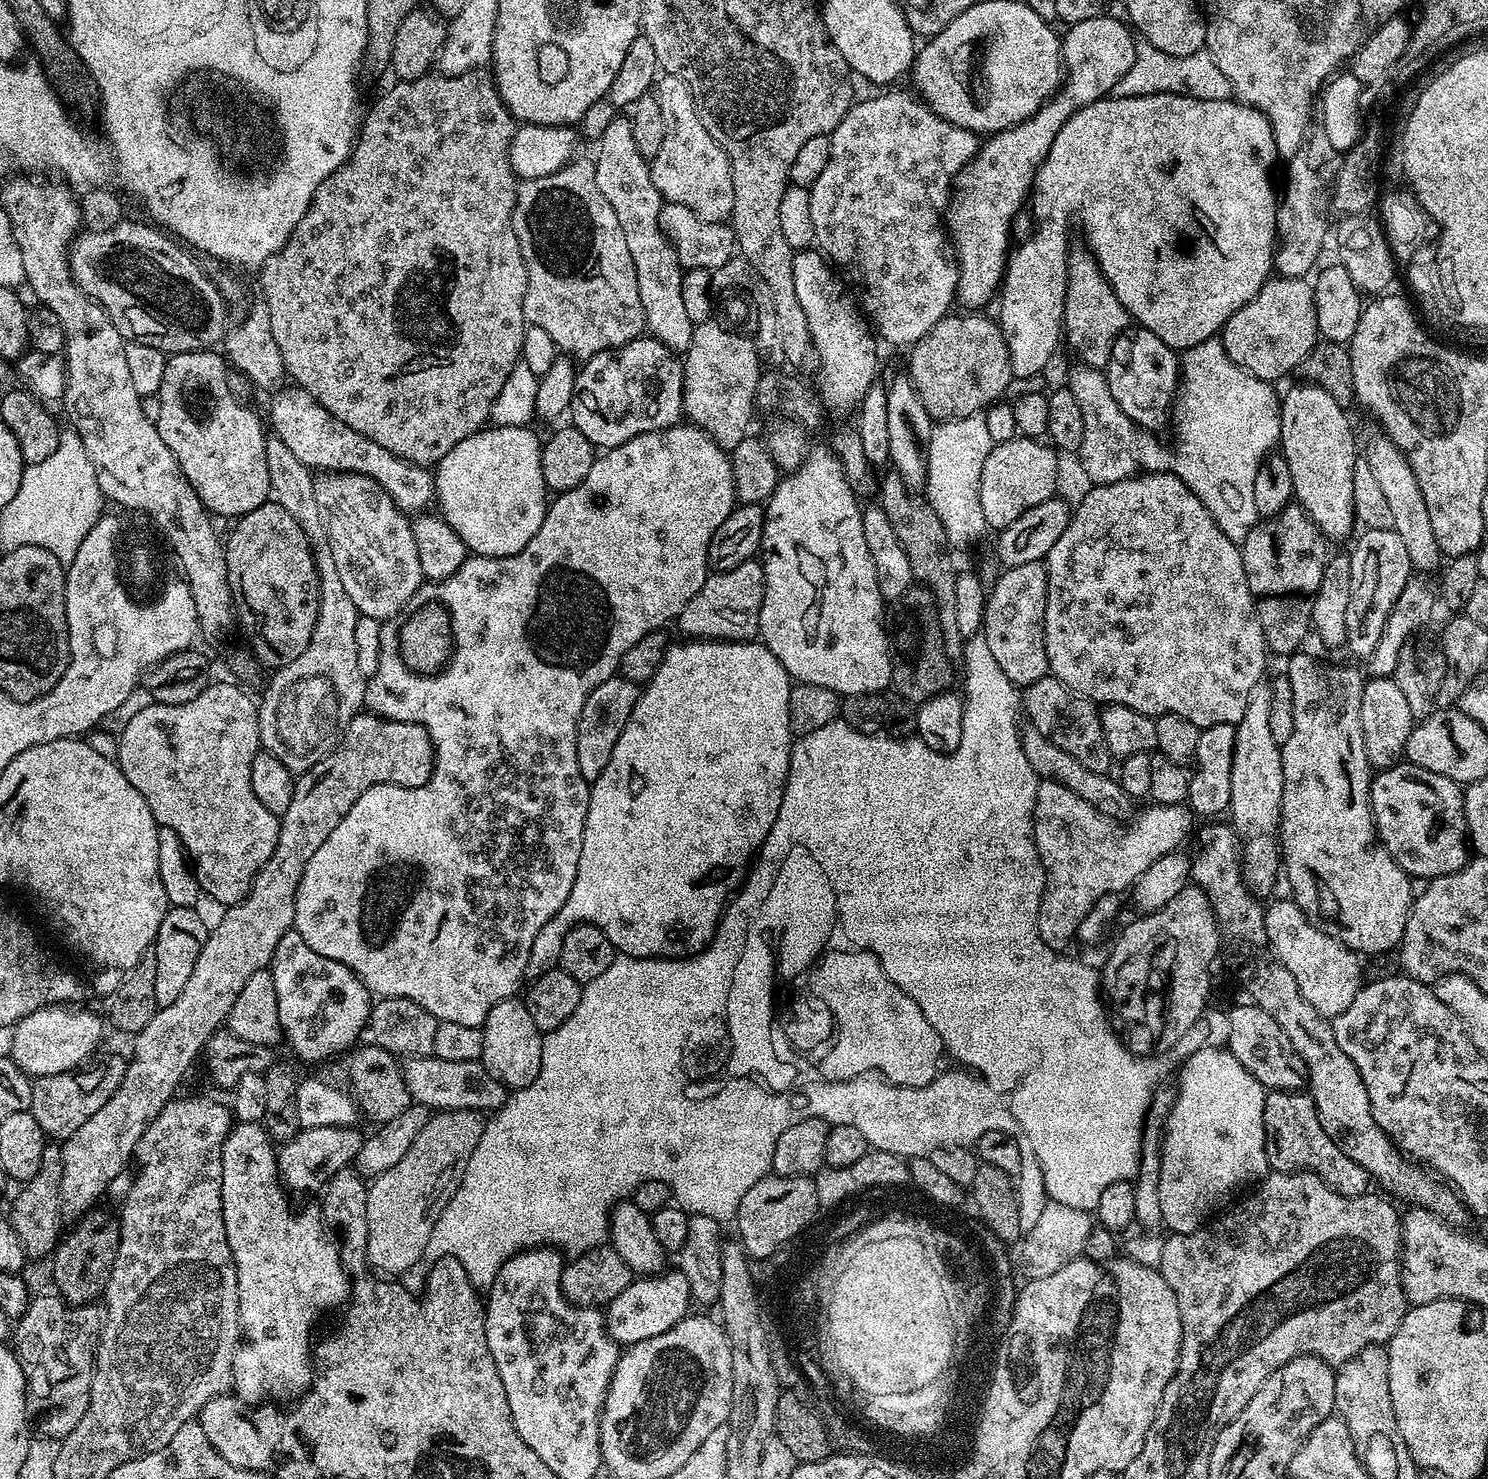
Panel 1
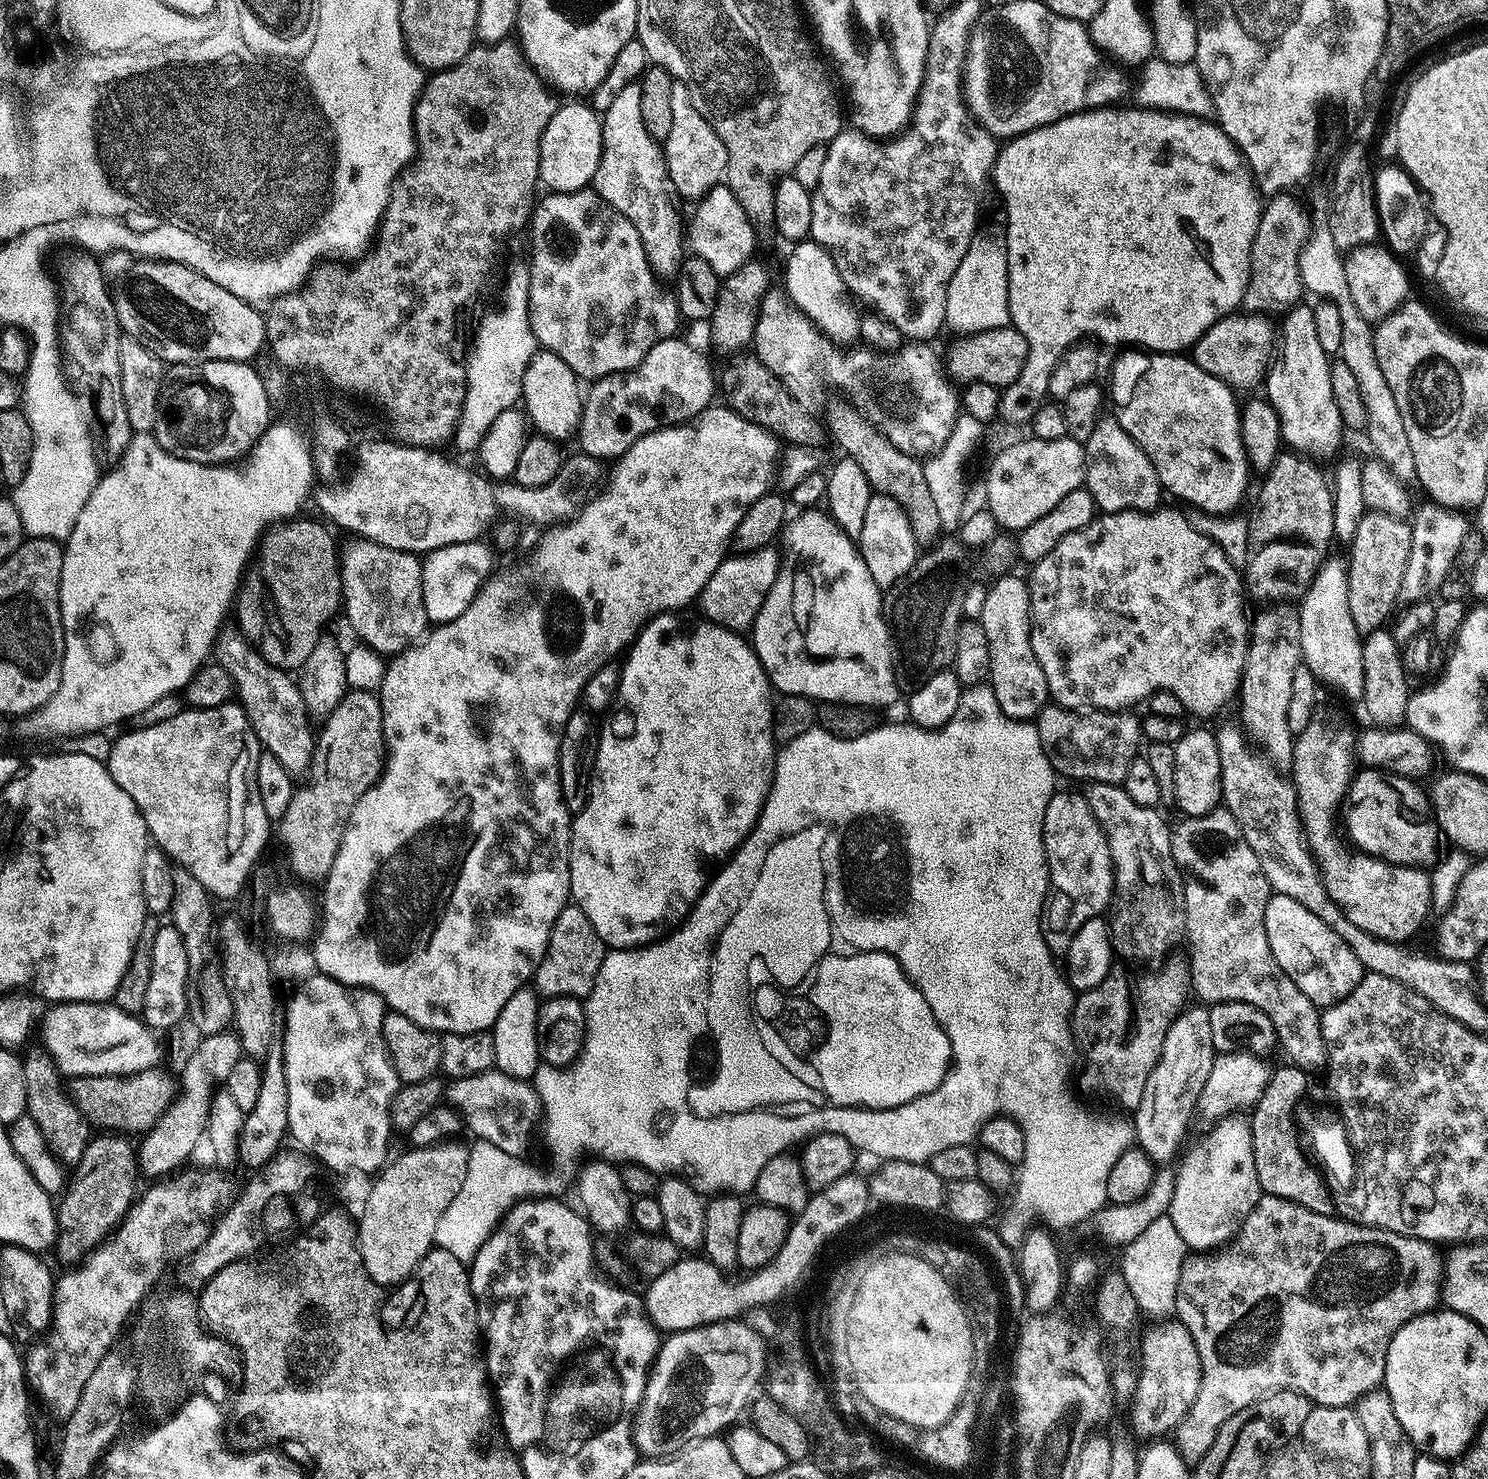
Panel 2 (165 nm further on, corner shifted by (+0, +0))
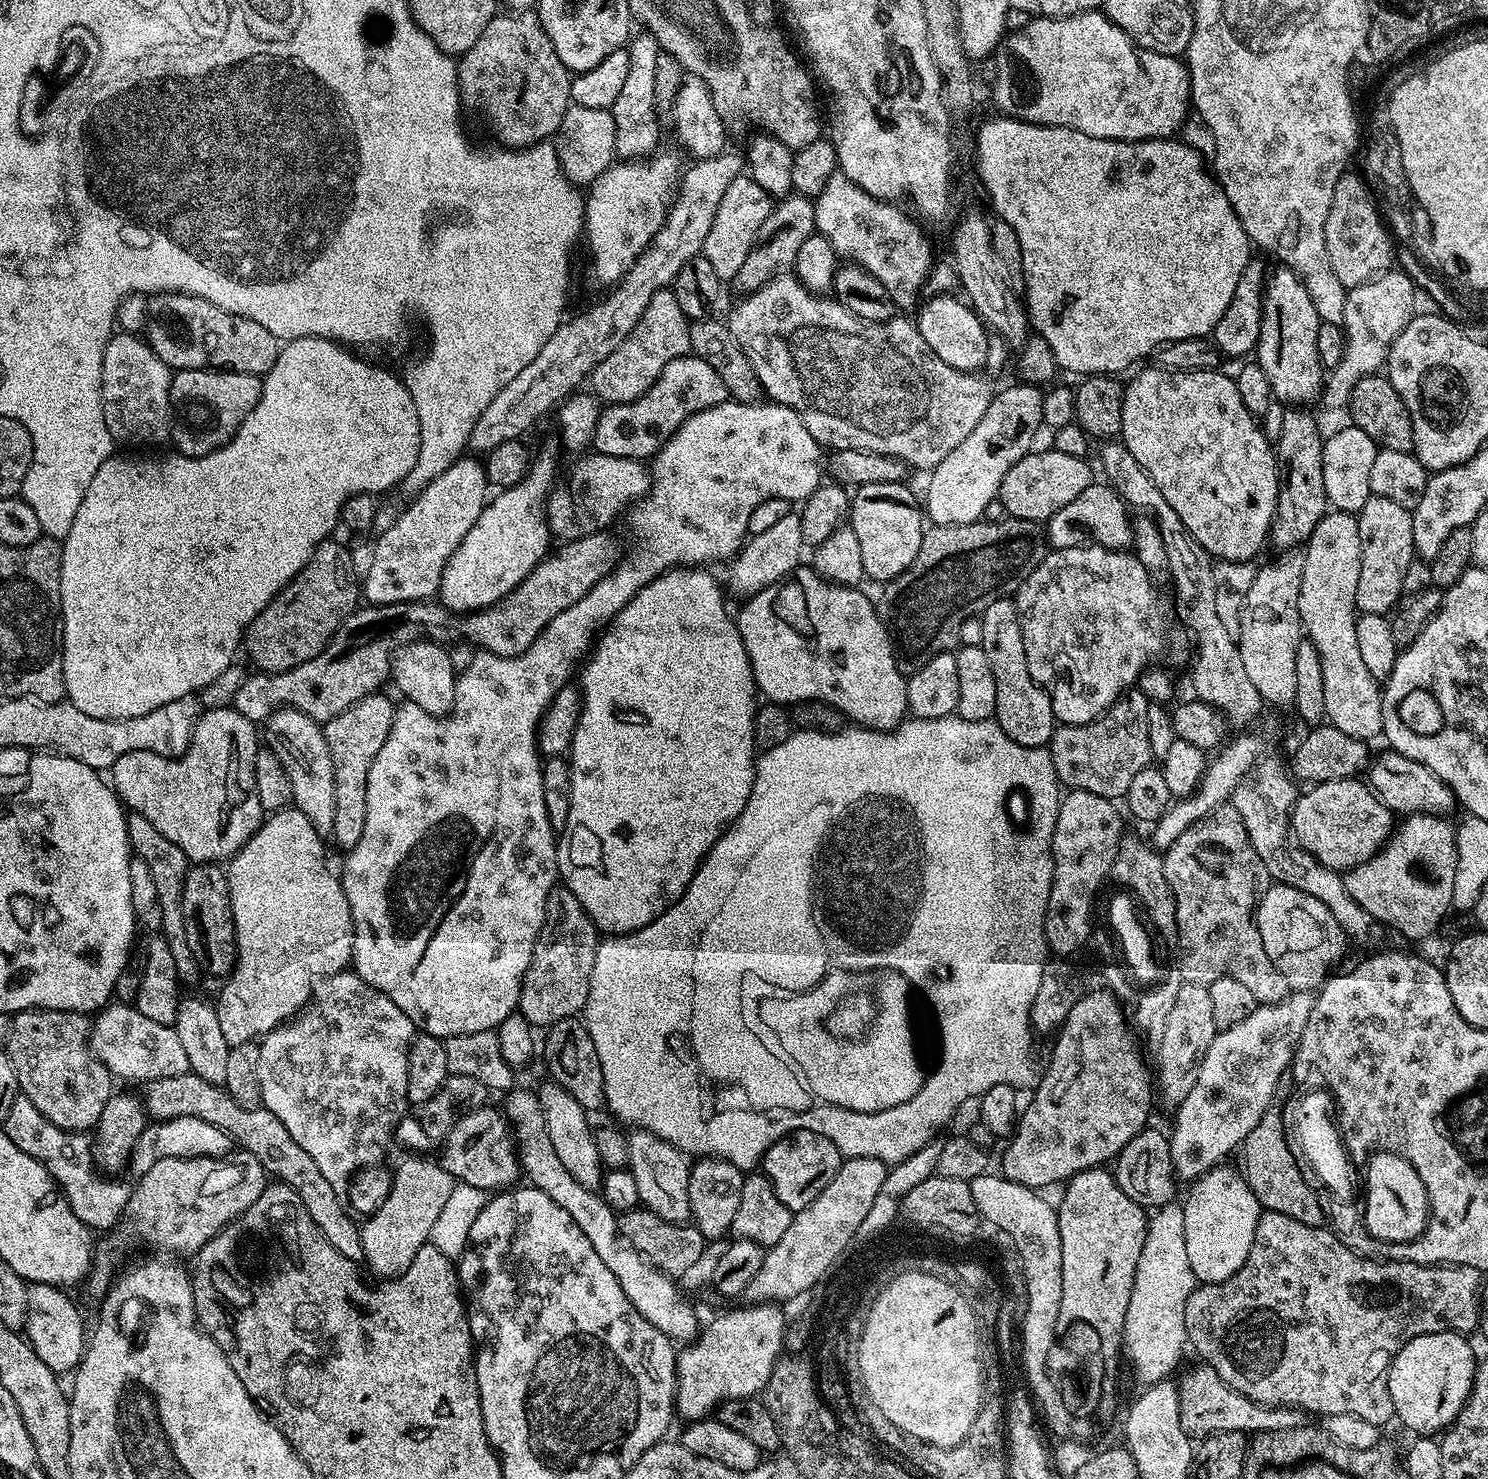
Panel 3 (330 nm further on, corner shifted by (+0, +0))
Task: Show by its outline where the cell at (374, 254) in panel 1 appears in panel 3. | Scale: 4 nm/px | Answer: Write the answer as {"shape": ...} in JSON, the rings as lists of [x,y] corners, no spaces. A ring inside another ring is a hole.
{"shape":[[[516,10],[508,15],[512,16],[496,15],[486,30],[482,30],[478,42],[474,42],[474,46],[470,46],[470,50],[459,57],[456,73],[461,101],[467,107],[469,104],[470,107],[477,108],[484,115],[485,122],[500,139],[497,141],[505,148],[528,148],[532,144],[545,143],[559,132],[562,118],[572,104],[572,76],[562,58],[558,58],[558,50],[554,50],[554,42],[550,42],[535,11]]]}

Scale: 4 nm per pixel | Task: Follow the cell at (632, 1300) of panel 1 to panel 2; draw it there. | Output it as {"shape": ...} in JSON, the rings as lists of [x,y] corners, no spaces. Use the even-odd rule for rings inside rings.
{"shape":[[[856,1175],[843,1176],[838,1178],[838,1182],[830,1182],[830,1186],[813,1191],[806,1208],[795,1213],[789,1223],[781,1249],[772,1261],[753,1271],[748,1276],[749,1280],[728,1280],[732,1278],[703,1258],[677,1260],[670,1270],[666,1270],[666,1274],[658,1274],[658,1278],[647,1285],[645,1292],[648,1293],[643,1293],[644,1311],[652,1325],[661,1333],[671,1334],[714,1322],[734,1320],[755,1308],[775,1305],[775,1300],[782,1299],[795,1284],[803,1281],[829,1241],[839,1237],[844,1232],[843,1228],[858,1223],[867,1214],[870,1205],[868,1182],[863,1175]]]}

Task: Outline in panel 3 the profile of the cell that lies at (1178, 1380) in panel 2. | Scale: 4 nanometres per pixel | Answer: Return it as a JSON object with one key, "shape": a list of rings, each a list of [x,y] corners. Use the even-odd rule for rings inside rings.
{"shape":[[[1199,1367],[1190,1369],[1178,1380],[1180,1421],[1182,1430],[1189,1438],[1203,1438],[1219,1432],[1255,1434],[1270,1430],[1294,1430],[1294,1426],[1306,1423],[1305,1413],[1301,1409],[1255,1404],[1249,1396],[1244,1396],[1226,1382],[1222,1382],[1222,1378],[1214,1369]]]}

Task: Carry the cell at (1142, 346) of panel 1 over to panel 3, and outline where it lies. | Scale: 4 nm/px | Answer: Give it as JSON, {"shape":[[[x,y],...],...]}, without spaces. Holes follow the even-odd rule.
{"shape":[[[1151,366],[1144,368],[1132,381],[1127,381],[1122,402],[1122,426],[1119,439],[1134,454],[1134,462],[1146,470],[1148,477],[1158,486],[1162,498],[1170,502],[1170,510],[1178,514],[1178,518],[1188,528],[1188,533],[1208,551],[1216,560],[1233,560],[1234,562],[1252,562],[1257,558],[1260,547],[1268,544],[1272,530],[1272,520],[1276,517],[1276,503],[1280,489],[1280,470],[1276,467],[1276,453],[1270,436],[1260,429],[1261,421],[1246,410],[1246,402],[1242,402],[1242,394],[1238,394],[1238,386],[1231,375],[1223,376],[1220,370],[1197,370],[1195,372],[1171,372],[1168,368]]]}

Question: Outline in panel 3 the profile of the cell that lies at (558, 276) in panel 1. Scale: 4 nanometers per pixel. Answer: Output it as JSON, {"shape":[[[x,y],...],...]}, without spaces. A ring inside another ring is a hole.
{"shape":[[[671,290],[654,294],[642,318],[638,318],[638,326],[630,330],[626,342],[622,342],[610,358],[602,358],[593,370],[590,377],[591,395],[605,405],[637,400],[654,384],[658,374],[666,370],[666,362],[691,353],[689,323],[688,316],[682,314],[682,306],[678,306],[678,298]]]}

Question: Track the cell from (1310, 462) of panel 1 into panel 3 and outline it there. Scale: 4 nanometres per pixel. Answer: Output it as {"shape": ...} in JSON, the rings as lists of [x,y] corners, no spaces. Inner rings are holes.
{"shape":[[[1283,266],[1267,277],[1264,285],[1264,313],[1262,314],[1262,330],[1260,341],[1256,343],[1255,359],[1266,370],[1266,378],[1270,378],[1273,397],[1284,406],[1308,406],[1311,400],[1319,401],[1326,379],[1326,369],[1318,358],[1318,330],[1322,323],[1318,310],[1314,310],[1314,302],[1310,302],[1310,294],[1306,294],[1306,286],[1298,278],[1296,272]]]}

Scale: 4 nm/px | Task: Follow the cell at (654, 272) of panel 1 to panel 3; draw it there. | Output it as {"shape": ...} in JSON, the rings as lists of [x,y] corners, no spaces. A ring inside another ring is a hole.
{"shape":[[[641,31],[639,35],[633,35],[627,45],[630,54],[630,70],[626,73],[626,83],[622,85],[622,91],[610,110],[614,118],[616,155],[624,162],[635,162],[641,158],[647,158],[661,147],[662,120],[657,116],[654,106],[654,77],[657,59],[661,52],[660,44],[649,32]]]}

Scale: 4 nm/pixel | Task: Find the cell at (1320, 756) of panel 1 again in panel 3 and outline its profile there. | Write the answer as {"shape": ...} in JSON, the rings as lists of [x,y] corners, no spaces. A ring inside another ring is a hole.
{"shape":[[[1412,814],[1407,817],[1408,820],[1404,824],[1404,829],[1397,831],[1388,837],[1387,844],[1383,849],[1377,852],[1373,860],[1368,860],[1359,868],[1350,868],[1343,873],[1344,885],[1346,890],[1350,890],[1350,898],[1354,898],[1354,902],[1358,902],[1358,906],[1362,906],[1362,910],[1366,910],[1366,914],[1370,914],[1373,921],[1379,922],[1385,928],[1393,933],[1401,932],[1404,936],[1409,936],[1412,940],[1420,940],[1423,936],[1428,936],[1440,923],[1444,920],[1444,915],[1450,912],[1452,908],[1452,895],[1454,894],[1454,870],[1456,869],[1456,824],[1448,821],[1443,815],[1426,816],[1423,814]]]}

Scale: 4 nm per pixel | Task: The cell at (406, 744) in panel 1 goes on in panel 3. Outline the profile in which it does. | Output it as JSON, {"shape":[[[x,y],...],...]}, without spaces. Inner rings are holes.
{"shape":[[[385,694],[363,696],[342,714],[330,718],[324,725],[324,737],[330,746],[330,758],[334,766],[334,790],[336,809],[334,810],[333,841],[337,840],[344,850],[352,848],[362,838],[362,826],[366,826],[366,782],[370,766],[390,734],[392,719],[396,713],[394,700]]]}

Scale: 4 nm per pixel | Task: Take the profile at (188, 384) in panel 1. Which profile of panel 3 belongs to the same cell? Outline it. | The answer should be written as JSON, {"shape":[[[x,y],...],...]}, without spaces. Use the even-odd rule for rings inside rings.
{"shape":[[[190,368],[180,370],[172,377],[170,386],[170,440],[176,443],[175,451],[182,456],[205,456],[222,446],[226,446],[234,438],[234,434],[242,426],[242,422],[254,410],[260,397],[262,380],[259,376],[251,376],[245,372],[226,372],[207,368]]]}

